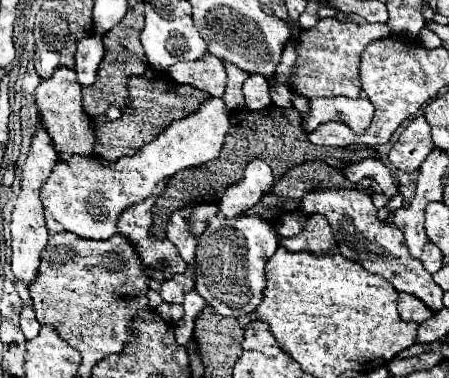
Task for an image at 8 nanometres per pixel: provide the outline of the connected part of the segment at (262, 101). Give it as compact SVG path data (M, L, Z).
M250 74L248 80L244 82L242 92L246 98L246 108L250 110L262 110L272 104L268 94L268 80L260 74Z

